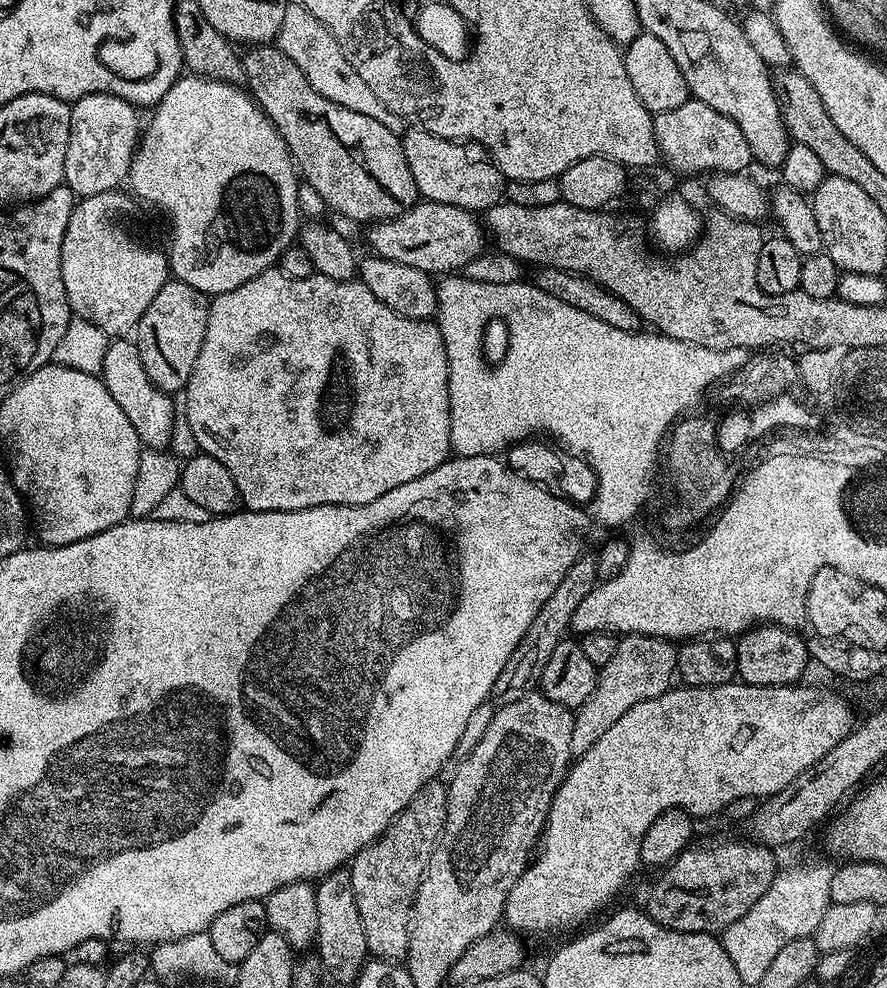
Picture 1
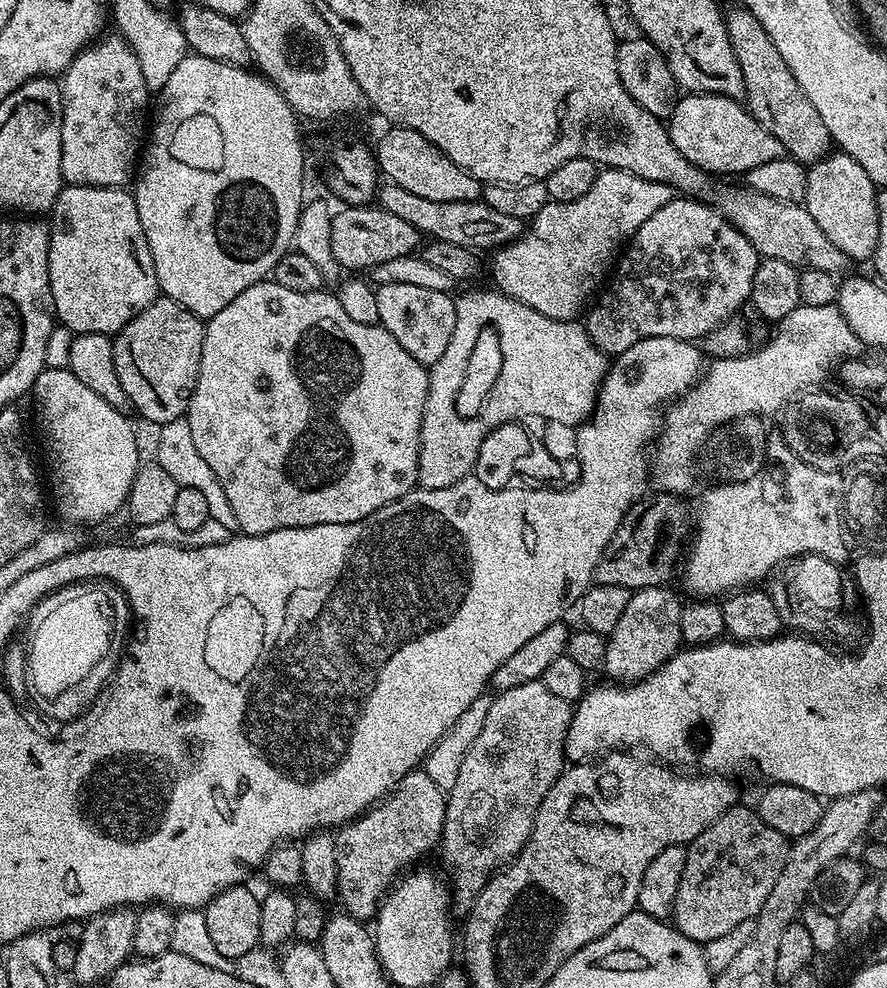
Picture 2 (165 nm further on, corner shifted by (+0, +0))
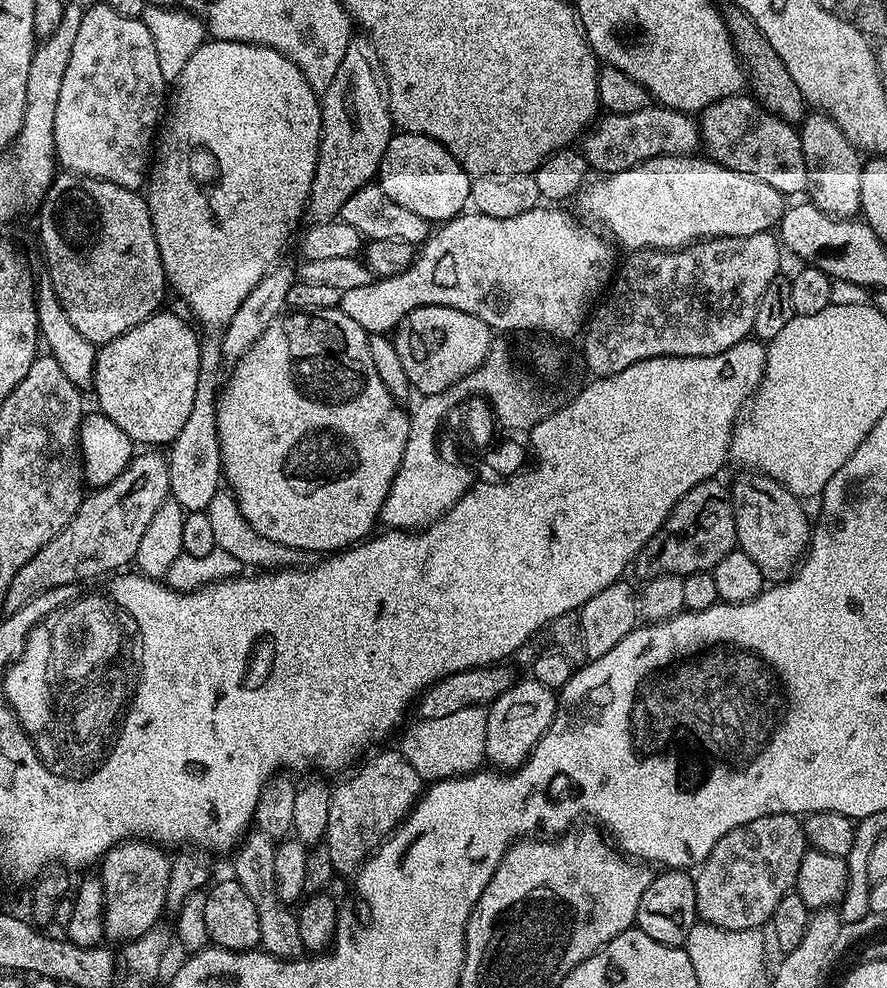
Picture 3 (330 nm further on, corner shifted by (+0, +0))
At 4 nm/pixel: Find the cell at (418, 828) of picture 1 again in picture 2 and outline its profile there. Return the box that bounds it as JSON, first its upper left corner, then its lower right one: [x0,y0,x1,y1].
[335,772,447,922]

